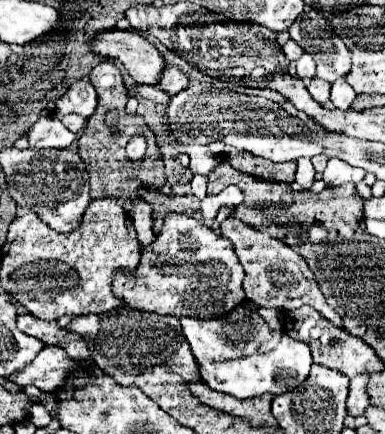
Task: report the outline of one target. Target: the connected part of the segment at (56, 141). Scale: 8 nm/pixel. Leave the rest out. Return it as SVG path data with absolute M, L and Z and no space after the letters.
M46 115L40 117L28 131L28 141L30 147L38 147L38 149L66 149L78 135L72 133L58 117L54 115Z

